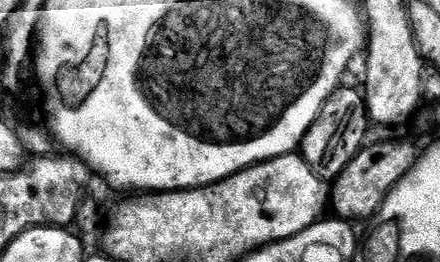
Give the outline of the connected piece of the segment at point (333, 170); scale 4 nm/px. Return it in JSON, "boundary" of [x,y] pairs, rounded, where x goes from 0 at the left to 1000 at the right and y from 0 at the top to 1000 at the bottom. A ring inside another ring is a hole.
{"boundary":[[[775,328],[739,389],[730,435],[702,481],[684,553],[689,615],[736,687],[759,691],[777,664],[784,634],[802,618],[802,603],[836,546],[834,485],[845,485],[848,462],[834,427],[834,374],[823,347]]]}

